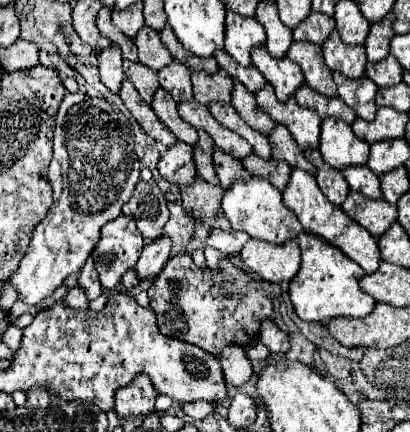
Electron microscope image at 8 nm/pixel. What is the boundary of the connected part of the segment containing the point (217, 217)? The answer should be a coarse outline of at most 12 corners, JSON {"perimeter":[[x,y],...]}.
{"perimeter":[[200,177],[182,189],[182,207],[210,229],[230,229],[222,187]]}

